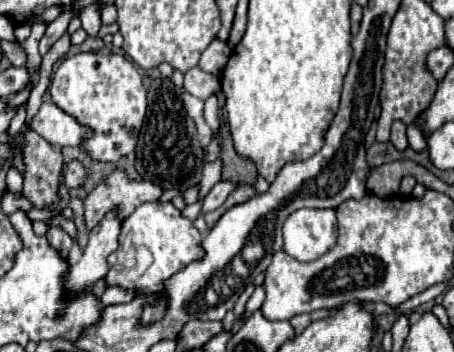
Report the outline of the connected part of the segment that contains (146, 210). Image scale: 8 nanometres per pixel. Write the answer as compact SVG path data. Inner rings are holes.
M143 203L139 205L129 219L121 225L119 235L119 249L109 257L109 273L105 275L107 287L121 287L121 289L137 289L137 295L151 295L155 301L153 305L145 305L139 325L149 327L163 319L167 309L165 299L165 281L187 267L189 263L201 259L205 255L201 251L201 233L193 227L189 219L181 215L171 203ZM141 253L149 253L147 263L137 263Z

